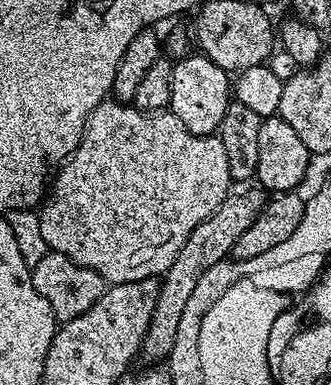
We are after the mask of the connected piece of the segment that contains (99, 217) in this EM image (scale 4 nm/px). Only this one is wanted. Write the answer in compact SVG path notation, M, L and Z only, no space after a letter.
M104 100L90 113L86 121L86 127L82 133L80 144L73 154L62 163L60 169L53 175L48 186L48 193L40 203L38 214L38 234L47 242L49 249L56 254L68 256L68 260L76 260L84 268L92 268L104 279L107 284L115 282L135 282L165 274L166 270L176 260L176 252L184 248L184 240L192 236L192 228L208 220L216 208L231 193L232 179L228 172L228 160L224 153L224 144L214 134L193 134L176 120L176 116L169 112L151 112L138 110L133 104L127 104L117 100Z

